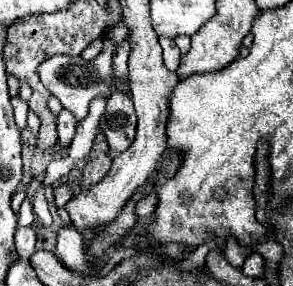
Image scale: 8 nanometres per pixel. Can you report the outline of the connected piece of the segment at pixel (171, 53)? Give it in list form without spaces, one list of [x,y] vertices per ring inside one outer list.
[[[160,38],[160,44],[164,48],[164,64],[166,64],[166,68],[176,72],[178,64],[180,64],[180,50],[178,50],[178,46],[170,38]]]

